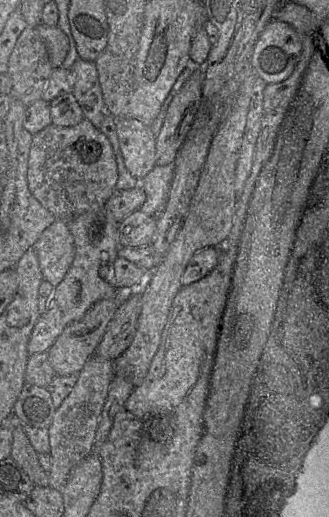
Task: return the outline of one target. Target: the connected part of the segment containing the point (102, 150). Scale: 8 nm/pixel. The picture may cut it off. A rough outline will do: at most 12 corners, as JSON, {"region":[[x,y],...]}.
{"region":[[86,118],[33,135],[28,188],[56,219],[115,191],[110,141]]}

